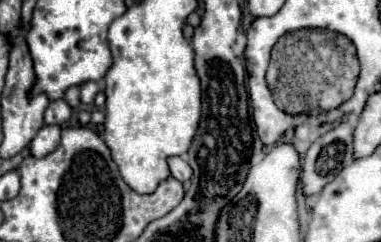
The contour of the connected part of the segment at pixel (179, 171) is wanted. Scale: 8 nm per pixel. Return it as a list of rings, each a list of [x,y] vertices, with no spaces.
[[[173,156],[173,158],[167,160],[167,164],[169,164],[169,172],[171,172],[171,176],[177,178],[179,182],[185,182],[185,180],[191,178],[191,166],[187,166],[187,162],[185,162],[183,158]]]

